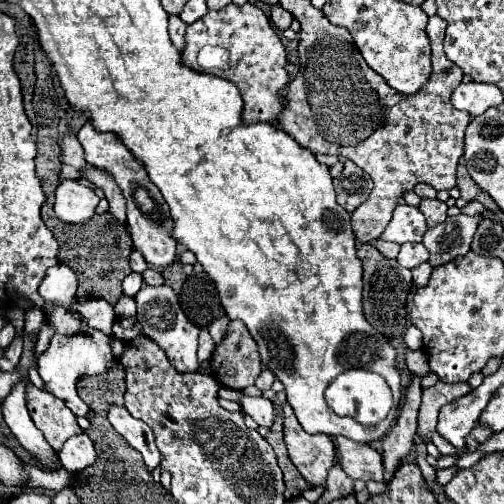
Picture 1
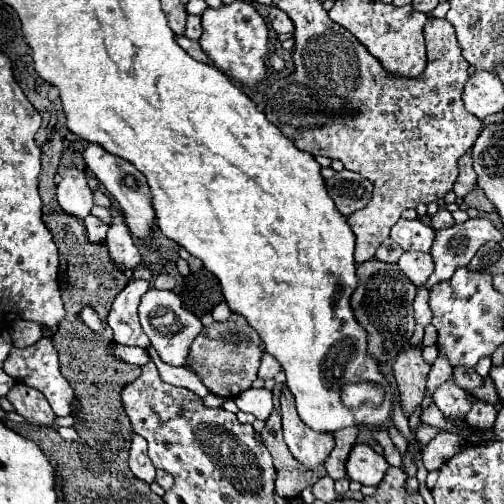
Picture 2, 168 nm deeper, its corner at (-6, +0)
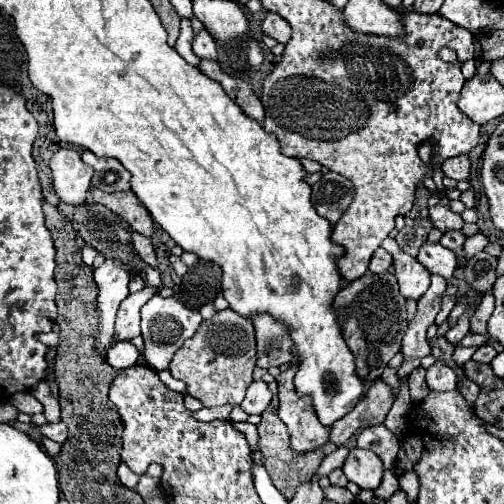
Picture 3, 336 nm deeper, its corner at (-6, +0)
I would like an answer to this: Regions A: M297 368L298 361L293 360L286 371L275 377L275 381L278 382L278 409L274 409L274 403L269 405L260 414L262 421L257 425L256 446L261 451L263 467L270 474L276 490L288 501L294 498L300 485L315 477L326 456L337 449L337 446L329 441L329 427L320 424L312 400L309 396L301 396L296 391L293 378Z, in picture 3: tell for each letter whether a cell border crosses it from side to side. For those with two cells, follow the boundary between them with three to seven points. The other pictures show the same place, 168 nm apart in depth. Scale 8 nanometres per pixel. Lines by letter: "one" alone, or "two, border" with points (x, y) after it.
A: two, border (277, 411), (277, 416), (287, 430), (290, 447), (294, 451), (310, 451), (328, 441)

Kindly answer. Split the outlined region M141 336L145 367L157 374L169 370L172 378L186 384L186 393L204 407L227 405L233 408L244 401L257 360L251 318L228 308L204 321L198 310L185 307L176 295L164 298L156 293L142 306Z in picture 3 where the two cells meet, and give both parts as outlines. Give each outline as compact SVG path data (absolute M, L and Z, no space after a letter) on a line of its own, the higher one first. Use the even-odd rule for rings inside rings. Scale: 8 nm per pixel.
M155 294L141 310L141 336L144 341L142 357L146 366L157 374L169 370L169 364L175 357L176 351L184 345L184 342L198 331L202 324L202 315L196 309L185 307L176 295L168 298Z
M232 309L218 311L211 319L203 320L193 337L175 353L169 364L172 378L186 384L186 393L204 407L219 405L240 406L246 389L253 381L257 348L251 318L239 315Z

